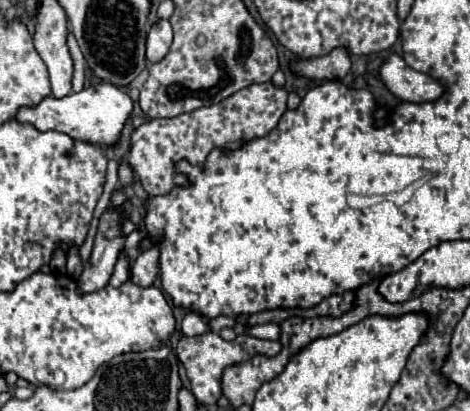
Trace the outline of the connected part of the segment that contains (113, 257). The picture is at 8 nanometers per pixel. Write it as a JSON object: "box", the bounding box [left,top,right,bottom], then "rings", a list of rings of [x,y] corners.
{"box":[79,210,125,294],"rings":[[[107,210],[101,216],[93,254],[79,276],[79,290],[83,294],[101,290],[109,282],[109,276],[117,262],[117,256],[125,244],[125,238],[119,236],[117,224],[119,224],[119,212],[115,212],[115,210]]]}

